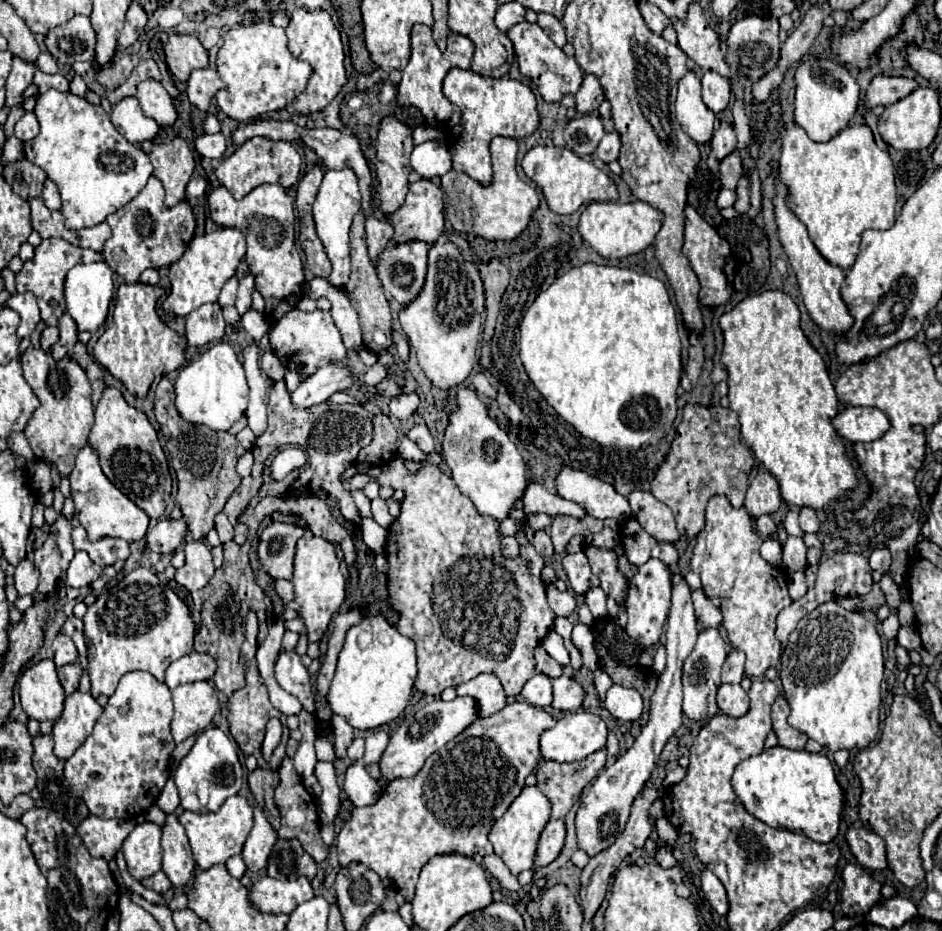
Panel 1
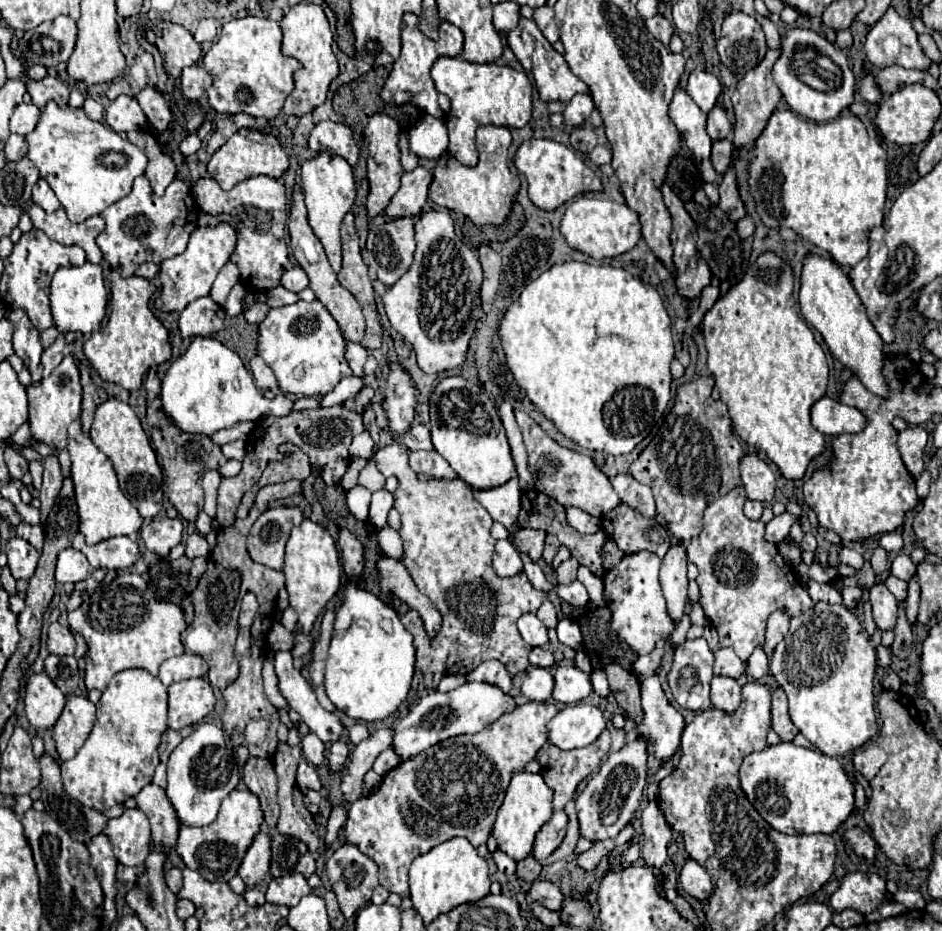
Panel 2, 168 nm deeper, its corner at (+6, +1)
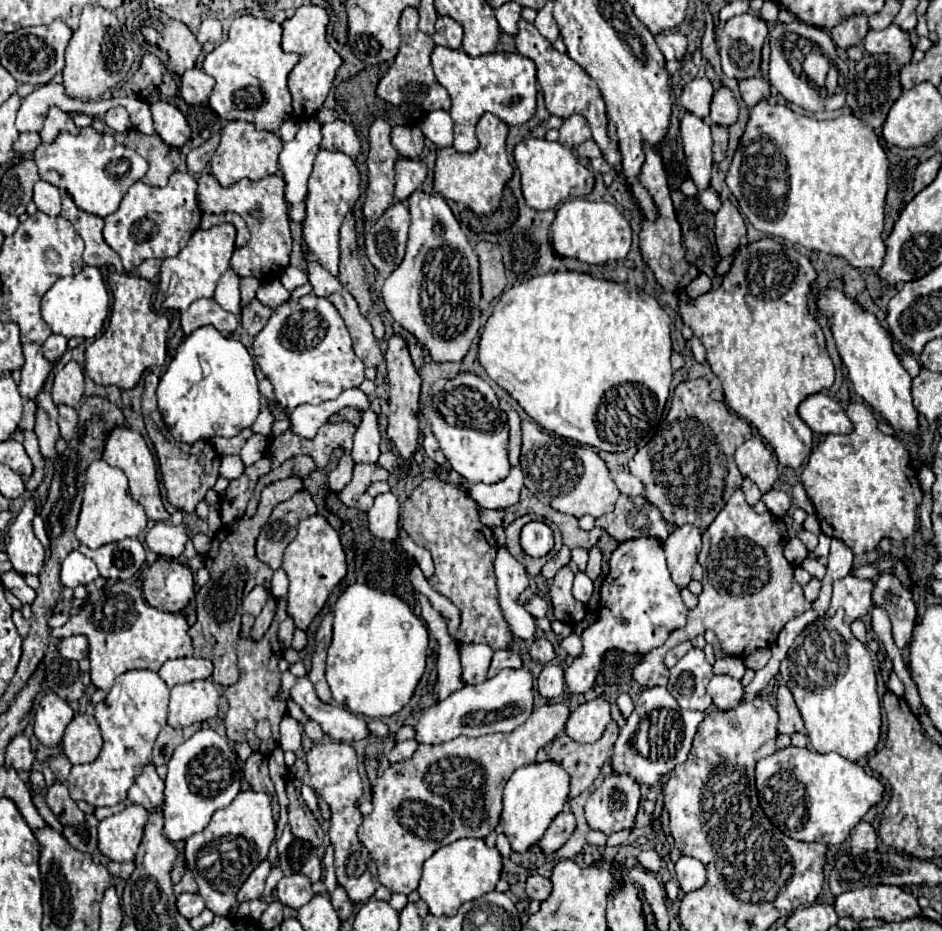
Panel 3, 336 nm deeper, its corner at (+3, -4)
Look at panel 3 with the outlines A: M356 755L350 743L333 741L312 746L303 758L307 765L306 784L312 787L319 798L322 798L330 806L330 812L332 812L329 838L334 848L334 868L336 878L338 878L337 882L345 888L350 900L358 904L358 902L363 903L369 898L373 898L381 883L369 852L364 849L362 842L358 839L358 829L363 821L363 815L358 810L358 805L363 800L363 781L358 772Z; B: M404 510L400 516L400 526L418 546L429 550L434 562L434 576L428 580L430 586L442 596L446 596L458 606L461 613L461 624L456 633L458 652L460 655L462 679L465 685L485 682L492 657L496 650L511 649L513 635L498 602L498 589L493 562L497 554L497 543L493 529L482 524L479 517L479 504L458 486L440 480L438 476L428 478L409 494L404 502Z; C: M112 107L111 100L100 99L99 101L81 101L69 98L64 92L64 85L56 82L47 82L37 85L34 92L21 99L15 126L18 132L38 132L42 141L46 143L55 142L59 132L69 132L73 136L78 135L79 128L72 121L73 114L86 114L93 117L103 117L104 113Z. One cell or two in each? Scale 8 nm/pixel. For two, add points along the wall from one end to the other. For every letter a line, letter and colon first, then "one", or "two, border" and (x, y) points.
A: one
B: two, border (457, 643), (486, 643), (494, 651)
C: two, border (71, 115), (53, 106), (46, 113), (39, 133)

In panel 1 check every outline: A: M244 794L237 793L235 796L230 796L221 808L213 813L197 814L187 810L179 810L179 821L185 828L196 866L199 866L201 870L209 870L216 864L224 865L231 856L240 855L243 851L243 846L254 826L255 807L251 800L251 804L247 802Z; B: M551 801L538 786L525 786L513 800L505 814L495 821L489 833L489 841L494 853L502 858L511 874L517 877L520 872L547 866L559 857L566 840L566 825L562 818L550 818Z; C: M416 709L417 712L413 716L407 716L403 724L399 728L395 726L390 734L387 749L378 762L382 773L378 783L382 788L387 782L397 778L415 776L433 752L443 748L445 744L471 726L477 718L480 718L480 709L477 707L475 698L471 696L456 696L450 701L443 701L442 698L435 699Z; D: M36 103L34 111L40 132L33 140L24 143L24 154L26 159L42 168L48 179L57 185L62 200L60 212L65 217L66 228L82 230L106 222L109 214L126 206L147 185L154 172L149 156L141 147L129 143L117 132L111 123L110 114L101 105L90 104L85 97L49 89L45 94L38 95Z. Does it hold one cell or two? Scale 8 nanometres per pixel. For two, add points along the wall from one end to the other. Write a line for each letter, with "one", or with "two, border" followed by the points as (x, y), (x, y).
A: one
B: two, border (550, 818), (538, 838), (533, 858), (533, 868)
C: one
D: one

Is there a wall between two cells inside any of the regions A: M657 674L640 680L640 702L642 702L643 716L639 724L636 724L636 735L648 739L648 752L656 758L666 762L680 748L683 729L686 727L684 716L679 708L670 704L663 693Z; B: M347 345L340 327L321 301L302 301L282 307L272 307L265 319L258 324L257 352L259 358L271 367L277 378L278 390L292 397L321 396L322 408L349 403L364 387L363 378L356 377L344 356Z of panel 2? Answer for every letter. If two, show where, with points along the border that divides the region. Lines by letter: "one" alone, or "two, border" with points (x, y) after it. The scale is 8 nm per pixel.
A: one
B: two, border (352, 375), (350, 374), (343, 378), (329, 392), (321, 396)

